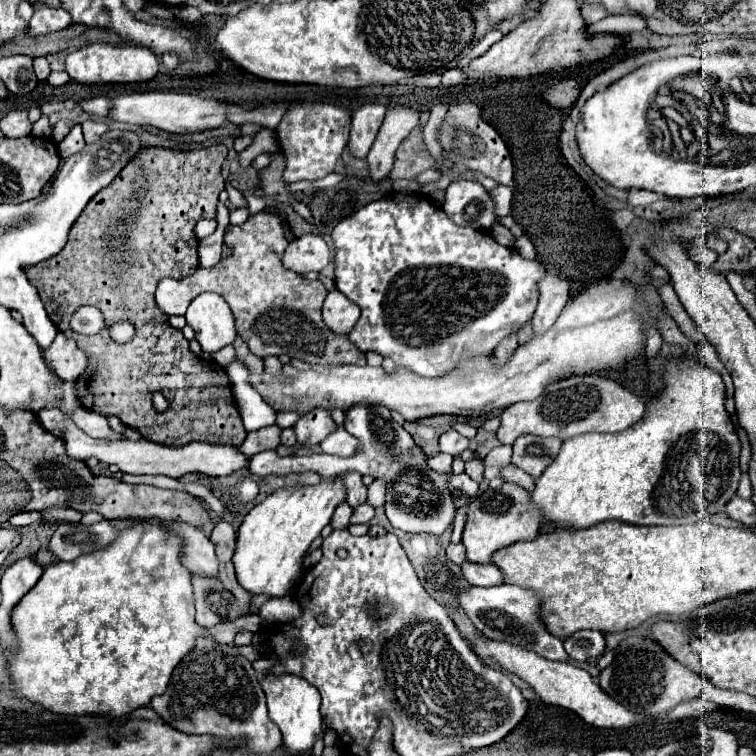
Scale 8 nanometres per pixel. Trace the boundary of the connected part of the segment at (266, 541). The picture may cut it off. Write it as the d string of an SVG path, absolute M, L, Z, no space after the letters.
M321 477L317 485L295 485L281 487L267 495L259 505L255 505L243 519L237 533L237 549L233 555L233 565L239 585L249 593L267 593L273 597L283 597L301 579L301 557L309 549L315 537L329 525L337 505L347 499L347 487L343 477Z

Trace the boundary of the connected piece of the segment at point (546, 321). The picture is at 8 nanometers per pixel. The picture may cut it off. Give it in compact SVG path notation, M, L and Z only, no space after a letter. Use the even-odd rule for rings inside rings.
M545 273L545 277L537 283L539 287L539 305L533 315L533 331L545 333L559 317L561 309L569 301L569 283L553 273Z

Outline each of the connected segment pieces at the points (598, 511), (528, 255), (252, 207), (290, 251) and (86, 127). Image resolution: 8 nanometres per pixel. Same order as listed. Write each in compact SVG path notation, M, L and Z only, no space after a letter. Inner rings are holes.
M683 357L679 361L677 359L669 361L669 367L667 367L663 379L665 379L665 391L661 393L661 397L649 401L645 417L639 423L635 423L633 427L629 427L627 431L587 433L587 435L579 435L579 437L571 437L571 439L563 441L559 455L543 471L543 475L539 479L535 479L535 489L531 493L531 505L543 513L545 523L553 523L555 527L561 527L561 529L589 529L589 527L603 523L603 521L623 521L629 525L683 525L683 523L695 523L695 521L705 519L705 509L707 509L707 515L723 511L727 501L731 497L735 497L737 483L741 477L741 469L739 469L741 443L739 443L739 437L733 429L729 413L725 409L725 385L721 381L721 375L711 371L709 367L705 367L699 359L685 359Z
M525 235L515 241L515 249L517 249L525 259L535 259L535 247L533 247L533 243L531 243Z
M247 191L245 193L245 199L247 199L247 207L249 207L249 215L255 215L255 213L259 213L259 211L263 211L265 209L265 201L261 199L261 197L255 197L255 195L251 195L251 191Z
M303 235L289 243L283 265L295 273L309 273L309 271L321 271L333 261L333 251L319 235Z
M91 119L81 123L81 127L83 127L83 137L87 143L95 143L107 131L107 125L103 121L91 121Z

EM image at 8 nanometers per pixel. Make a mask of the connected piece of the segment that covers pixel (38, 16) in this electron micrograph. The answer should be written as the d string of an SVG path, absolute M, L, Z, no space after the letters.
M37 5L27 31L29 35L45 35L45 33L61 31L69 23L71 23L71 17L65 9L51 9L45 5Z

